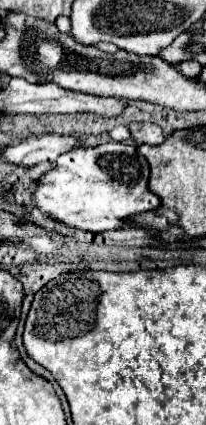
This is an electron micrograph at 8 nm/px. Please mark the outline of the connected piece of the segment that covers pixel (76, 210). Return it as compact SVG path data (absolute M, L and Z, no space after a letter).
M105 143L73 149L57 157L55 167L37 179L33 191L35 207L49 219L91 233L127 227L125 219L159 207L159 197L147 187L149 163L135 145Z

